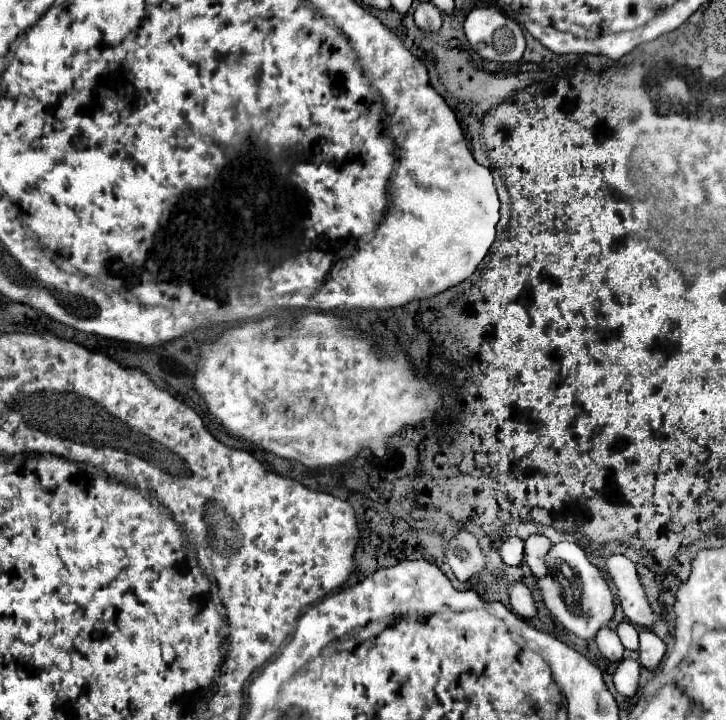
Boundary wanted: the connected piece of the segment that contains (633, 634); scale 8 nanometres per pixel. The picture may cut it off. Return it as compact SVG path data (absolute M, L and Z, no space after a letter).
M621 622L621 624L617 626L617 634L619 634L619 638L621 638L621 642L623 642L623 646L625 646L627 650L637 650L637 648L639 648L637 628L635 628L631 622Z

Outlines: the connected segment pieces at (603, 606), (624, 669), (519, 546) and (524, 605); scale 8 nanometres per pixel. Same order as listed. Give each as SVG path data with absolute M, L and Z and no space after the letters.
M573 542L553 544L545 556L545 564L547 574L537 580L545 608L569 632L585 640L595 638L595 632L607 626L615 612L615 596L603 580L601 572L587 560L585 552Z
M627 658L627 660L621 660L617 664L617 670L613 674L613 682L615 682L615 688L619 694L623 696L633 696L639 688L639 662L633 660L633 658Z
M507 538L499 548L501 560L505 564L519 566L523 562L523 546L525 546L525 542L521 538Z
M523 582L509 584L509 602L511 602L513 612L519 614L521 618L531 620L533 616L537 616L537 608L535 608L535 602L531 598L531 592Z

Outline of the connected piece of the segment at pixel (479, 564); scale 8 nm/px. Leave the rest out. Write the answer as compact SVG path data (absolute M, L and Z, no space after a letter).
M459 530L443 548L445 560L451 566L453 574L465 582L471 576L475 576L475 572L481 572L485 568L485 556L475 540L473 534Z

